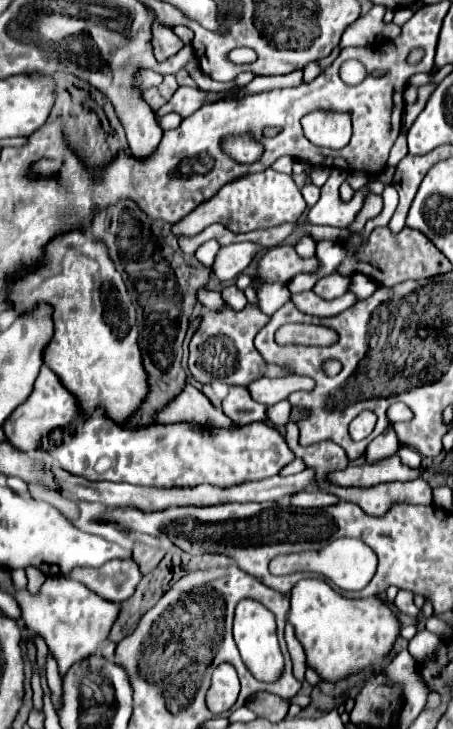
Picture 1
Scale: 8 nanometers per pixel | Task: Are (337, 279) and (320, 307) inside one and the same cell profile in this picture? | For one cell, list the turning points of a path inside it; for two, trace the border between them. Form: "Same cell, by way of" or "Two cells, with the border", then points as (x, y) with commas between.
Two cells, with the border (312, 290), (323, 300), (340, 298), (348, 291)

